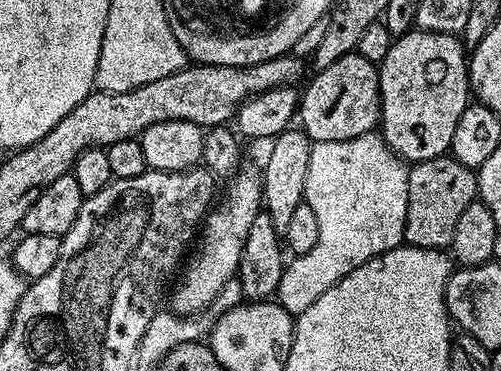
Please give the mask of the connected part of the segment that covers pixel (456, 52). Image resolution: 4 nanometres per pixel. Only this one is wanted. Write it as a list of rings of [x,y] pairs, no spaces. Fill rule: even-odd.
[[[412,30],[398,37],[377,65],[381,135],[402,160],[437,158],[450,149],[457,118],[469,103],[469,56],[463,48],[458,35]]]

